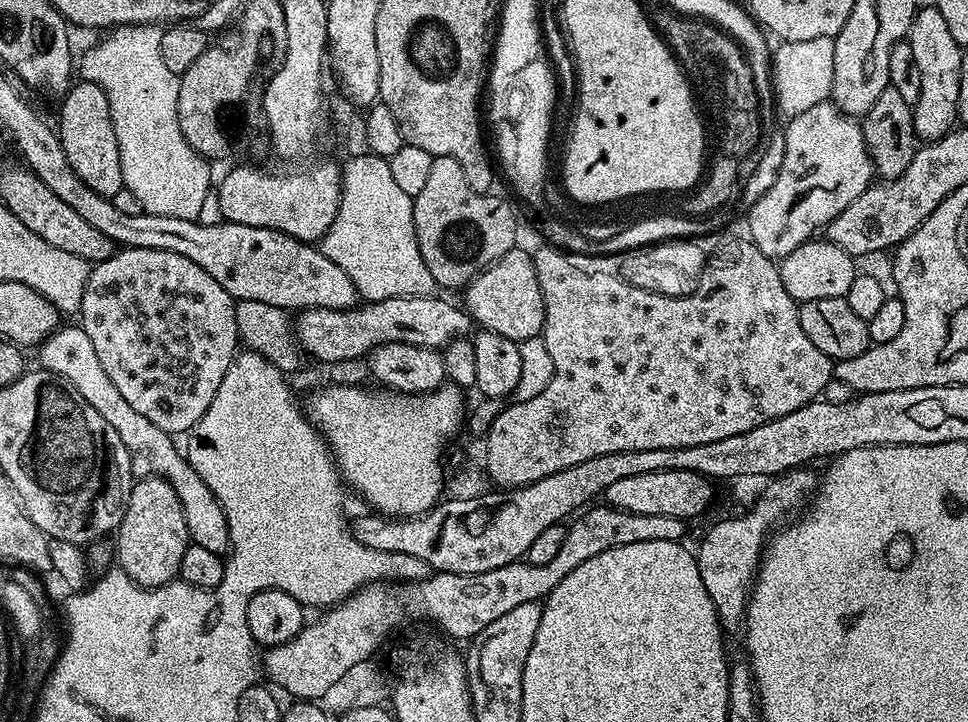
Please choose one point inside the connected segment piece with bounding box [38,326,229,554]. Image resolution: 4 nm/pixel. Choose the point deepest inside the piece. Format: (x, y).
(68, 352)

